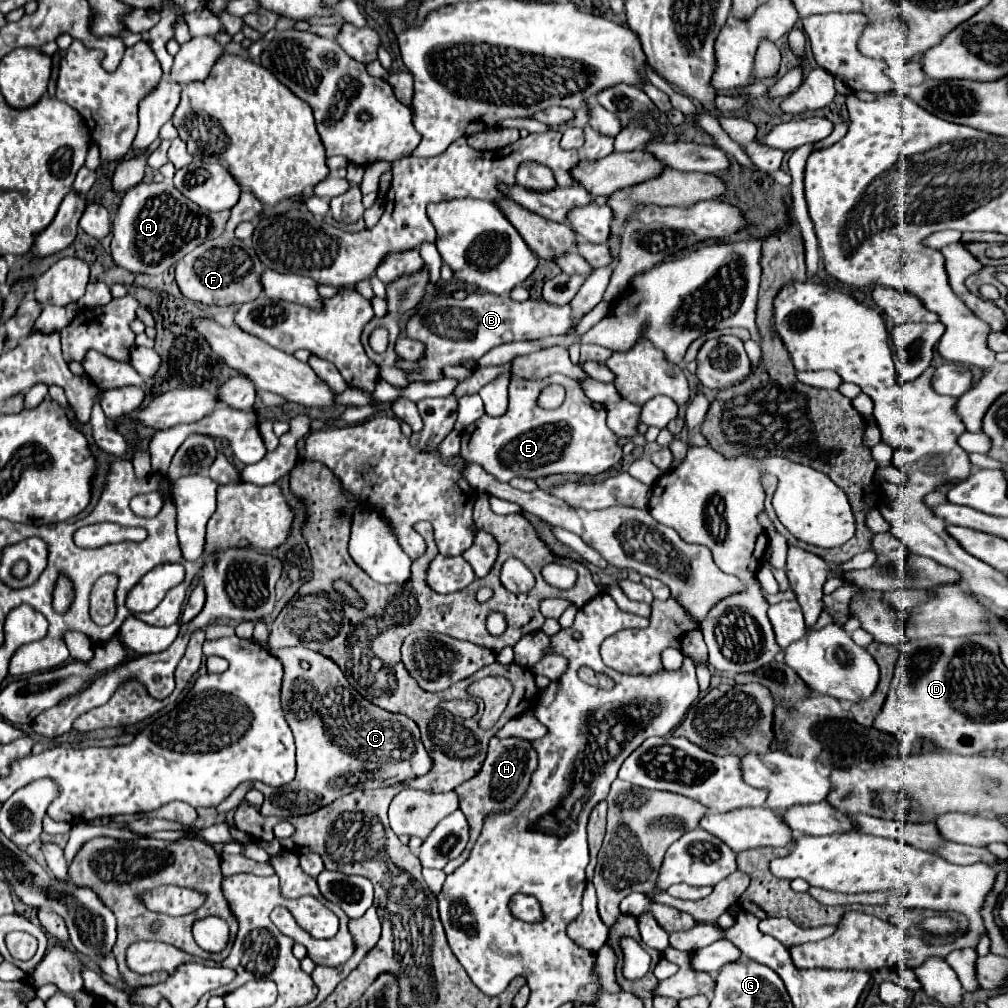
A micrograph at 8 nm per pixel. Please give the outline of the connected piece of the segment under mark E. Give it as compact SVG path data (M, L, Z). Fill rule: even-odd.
M551 374L541 380L511 378L509 408L503 416L491 418L483 414L473 426L461 434L461 456L479 464L499 482L509 482L515 476L543 478L549 474L601 474L621 460L617 436L605 424L605 408L587 400L577 380L563 374ZM543 384L561 384L567 392L565 402L557 410L537 406L537 396Z

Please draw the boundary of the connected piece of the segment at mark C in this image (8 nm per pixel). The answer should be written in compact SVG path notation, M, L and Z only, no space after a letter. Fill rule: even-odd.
M305 646L283 648L273 652L285 666L281 702L285 720L293 730L295 746L297 746L297 776L291 784L281 788L271 788L261 782L253 782L253 788L265 794L265 802L261 806L263 816L303 816L311 814L343 794L359 788L385 788L393 784L401 784L405 780L419 778L431 770L431 758L421 742L419 730L409 730L409 718L403 714L381 714L381 708L365 700L345 678L339 666L313 652Z

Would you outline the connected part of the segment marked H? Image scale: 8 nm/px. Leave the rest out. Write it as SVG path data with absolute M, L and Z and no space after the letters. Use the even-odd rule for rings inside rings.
M497 736L491 738L489 752L487 752L487 758L485 758L481 772L475 778L463 782L455 790L459 794L459 810L467 816L469 826L471 826L471 840L469 840L465 852L459 858L449 861L449 864L445 866L447 874L451 874L455 868L459 868L469 858L469 852L471 852L477 836L481 834L485 818L491 814L509 812L523 798L523 792L527 792L527 784L531 782L531 774L535 772L535 768L537 768L537 752L531 748L529 740L497 738Z

